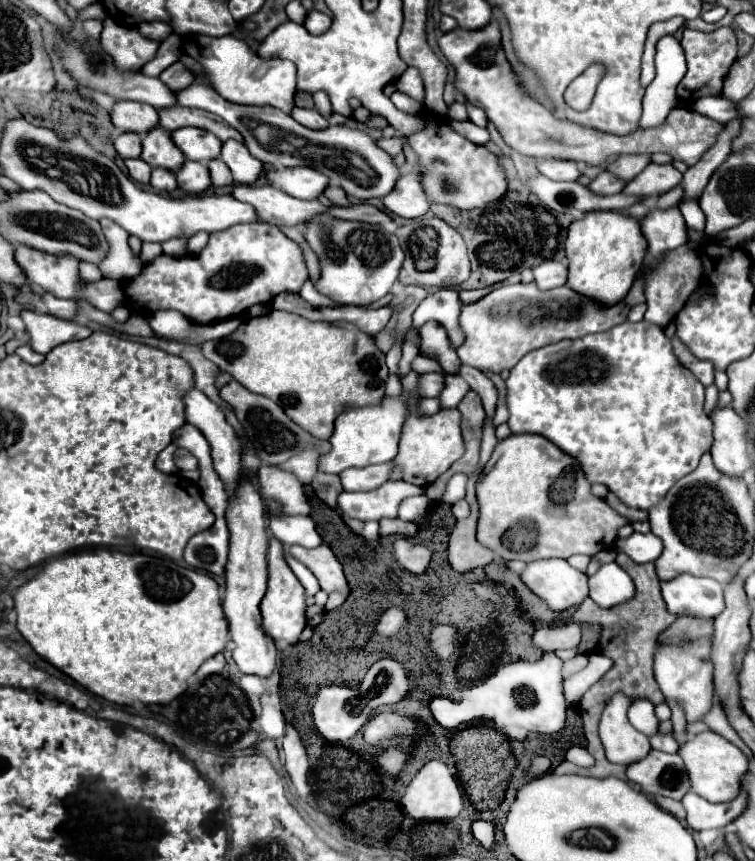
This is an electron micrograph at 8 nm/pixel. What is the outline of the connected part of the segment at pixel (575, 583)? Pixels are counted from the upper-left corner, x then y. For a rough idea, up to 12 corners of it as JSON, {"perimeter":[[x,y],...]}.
{"perimeter":[[538,559],[522,583],[552,611],[588,597],[586,575],[564,559]]}

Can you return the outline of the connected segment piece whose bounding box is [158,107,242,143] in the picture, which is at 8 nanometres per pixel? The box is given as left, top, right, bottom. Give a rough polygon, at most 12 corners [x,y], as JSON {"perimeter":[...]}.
{"perimeter":[[188,107],[160,109],[160,127],[168,131],[198,127],[222,143],[242,135],[208,111]]}

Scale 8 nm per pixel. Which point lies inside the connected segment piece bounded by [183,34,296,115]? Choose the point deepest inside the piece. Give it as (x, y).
(236, 73)

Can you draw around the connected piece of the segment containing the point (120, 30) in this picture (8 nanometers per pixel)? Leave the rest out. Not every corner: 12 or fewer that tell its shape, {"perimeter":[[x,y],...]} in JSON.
{"perimeter":[[104,19],[100,45],[118,71],[142,71],[152,39]]}

